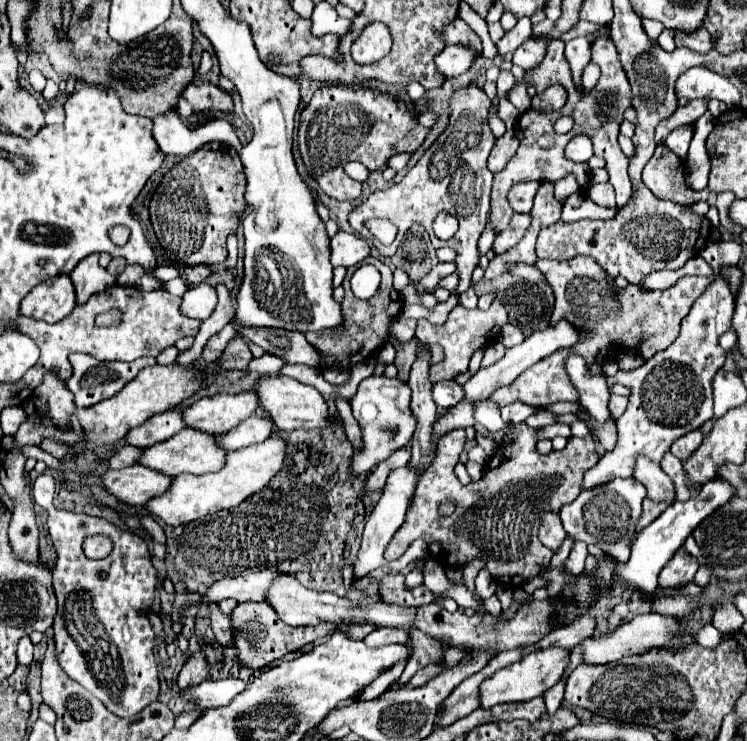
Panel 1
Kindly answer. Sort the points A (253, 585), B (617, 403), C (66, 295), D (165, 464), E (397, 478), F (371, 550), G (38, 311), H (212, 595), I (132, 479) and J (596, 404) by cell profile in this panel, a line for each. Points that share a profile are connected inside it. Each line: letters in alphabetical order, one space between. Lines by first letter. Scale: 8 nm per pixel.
A H
B
C G
D
E F
I
J

